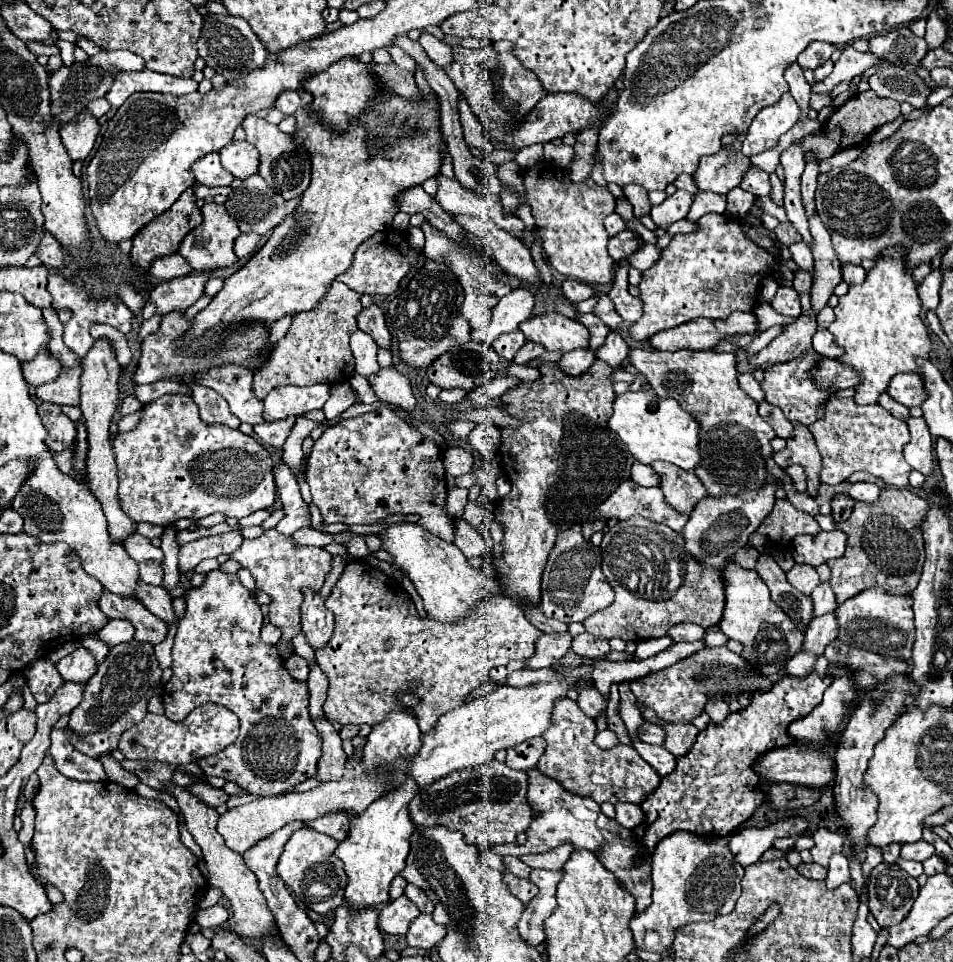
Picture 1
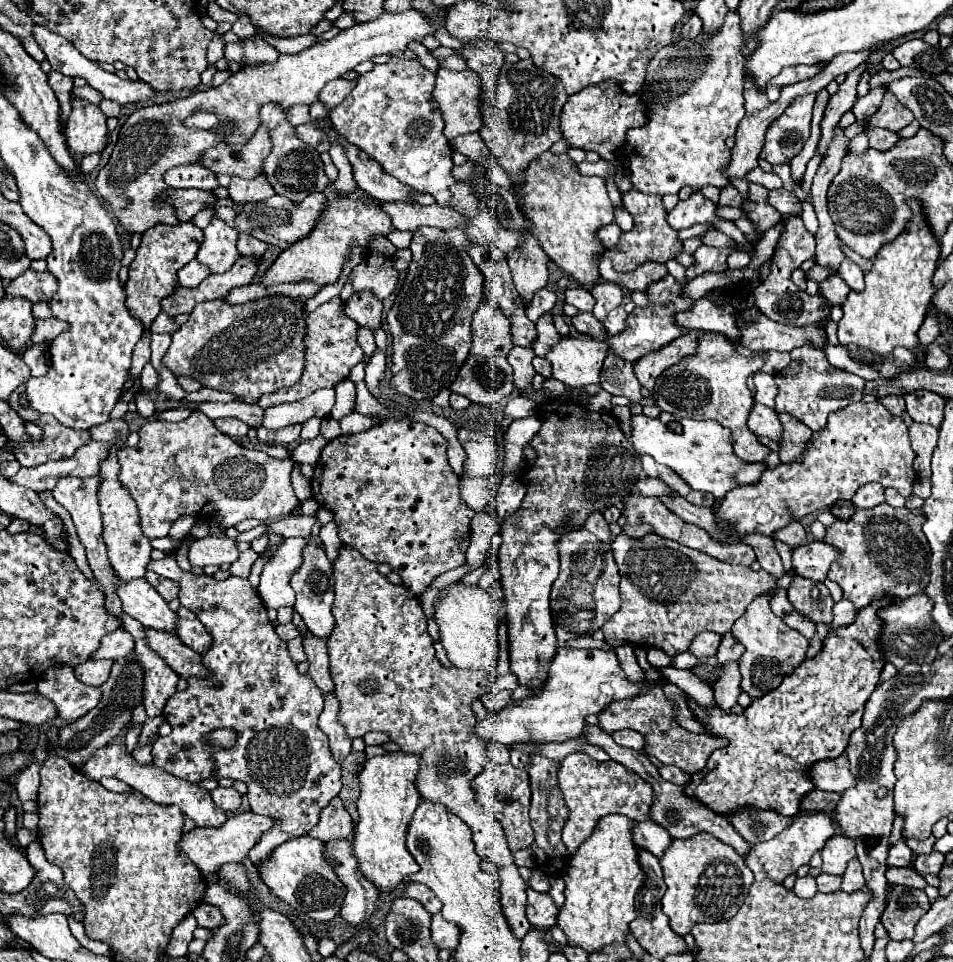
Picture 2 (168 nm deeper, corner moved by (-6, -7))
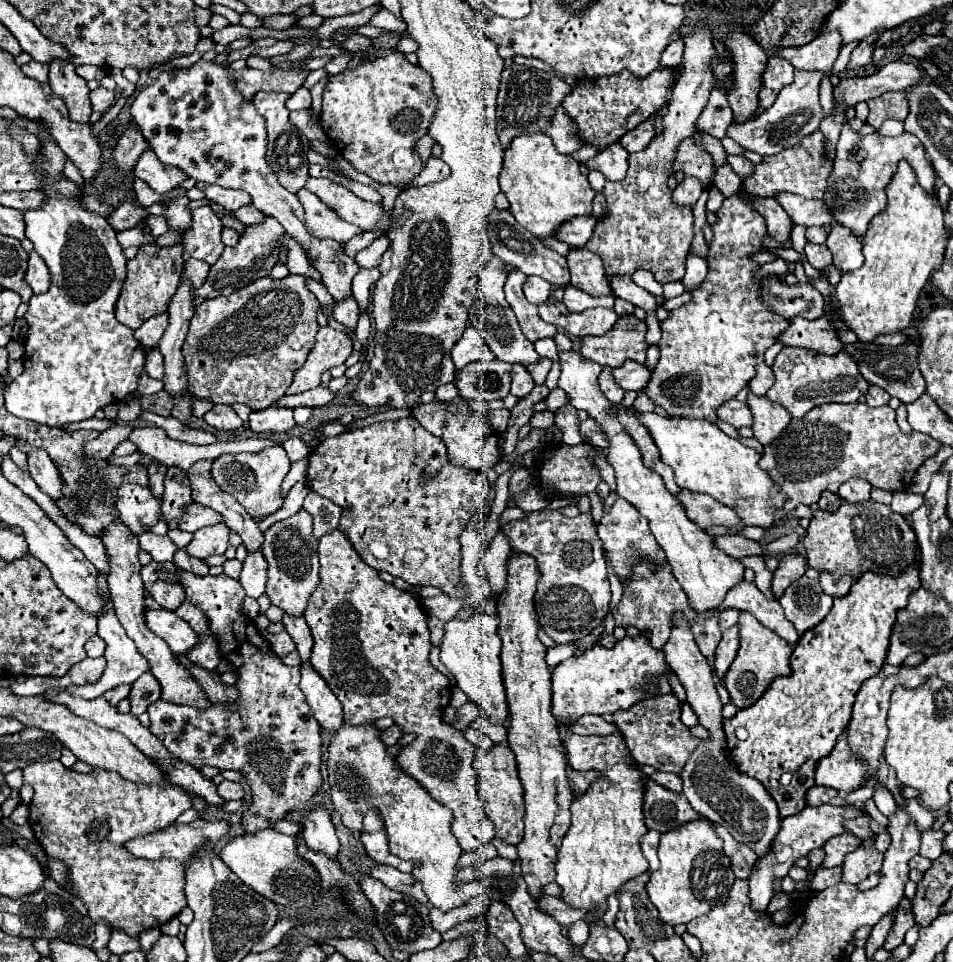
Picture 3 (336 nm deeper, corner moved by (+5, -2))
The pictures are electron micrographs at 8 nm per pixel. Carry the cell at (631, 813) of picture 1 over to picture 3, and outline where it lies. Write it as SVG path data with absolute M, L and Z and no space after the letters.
M648 830L648 834L642 836L640 840L640 846L642 846L642 852L644 856L648 858L650 862L650 868L648 872L654 872L660 868L660 862L658 862L658 856L656 856L656 850L658 850L658 842L660 842L660 834L656 830Z

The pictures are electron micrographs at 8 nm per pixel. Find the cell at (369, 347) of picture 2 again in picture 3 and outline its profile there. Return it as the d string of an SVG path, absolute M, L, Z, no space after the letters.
M348 296L346 300L340 300L334 304L334 318L350 328L356 328L358 324L358 304L354 296Z

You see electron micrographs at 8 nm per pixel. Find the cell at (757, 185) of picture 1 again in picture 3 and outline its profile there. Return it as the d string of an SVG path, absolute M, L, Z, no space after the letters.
M778 194L776 196L782 208L788 212L788 216L794 220L794 224L804 224L804 226L824 226L824 224L834 224L834 216L830 214L830 208L822 200L806 200L802 196L794 194Z

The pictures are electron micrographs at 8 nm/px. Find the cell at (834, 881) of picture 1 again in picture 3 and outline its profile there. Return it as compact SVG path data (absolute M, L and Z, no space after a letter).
M866 842L862 848L856 852L850 852L842 864L842 882L848 884L858 884L866 876L880 872L884 856L874 848L872 842Z

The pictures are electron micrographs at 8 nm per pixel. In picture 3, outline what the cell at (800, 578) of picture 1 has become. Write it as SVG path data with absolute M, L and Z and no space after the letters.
M802 576L786 588L784 596L780 598L780 606L794 628L804 634L826 618L832 608L832 598L822 592L818 580Z

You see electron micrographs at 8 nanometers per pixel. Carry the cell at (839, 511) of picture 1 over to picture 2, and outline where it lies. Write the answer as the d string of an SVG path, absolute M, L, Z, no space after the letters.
M839 501L839 503L835 503L829 511L831 511L837 519L849 519L849 517L853 517L855 507L851 505L851 501Z

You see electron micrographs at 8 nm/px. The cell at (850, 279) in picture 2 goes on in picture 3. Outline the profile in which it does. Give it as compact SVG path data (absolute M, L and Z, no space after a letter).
M840 224L832 226L832 232L826 240L828 250L834 254L834 264L842 268L842 272L856 270L862 266L862 238L852 236L850 228L840 228Z

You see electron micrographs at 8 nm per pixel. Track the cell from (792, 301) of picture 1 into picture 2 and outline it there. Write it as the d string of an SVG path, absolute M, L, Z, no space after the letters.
M791 217L781 231L775 257L771 259L771 275L755 289L755 305L761 309L761 313L765 313L777 323L797 325L797 327L817 323L827 315L825 311L821 311L819 295L809 297L805 291L797 291L797 287L791 281L791 271L805 259L813 257L813 253L815 253L815 237L807 231L807 227L799 217Z

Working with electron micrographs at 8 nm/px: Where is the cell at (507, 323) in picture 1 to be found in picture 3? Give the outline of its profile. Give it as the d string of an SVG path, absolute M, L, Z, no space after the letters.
M528 276L526 284L524 284L524 294L528 298L528 302L532 304L542 304L550 298L550 292L552 292L552 284L538 278L538 276Z

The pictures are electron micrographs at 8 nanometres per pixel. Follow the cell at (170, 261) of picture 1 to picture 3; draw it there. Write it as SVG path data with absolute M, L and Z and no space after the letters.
M188 258L184 262L184 276L188 280L192 280L192 286L194 288L200 288L208 276L208 268L210 264L206 264L204 260L194 260L194 258Z

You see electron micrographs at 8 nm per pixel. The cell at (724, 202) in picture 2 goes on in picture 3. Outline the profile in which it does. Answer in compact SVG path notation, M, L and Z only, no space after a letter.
M724 164L718 168L716 176L714 176L714 186L724 194L724 196L732 196L742 188L742 180L738 178L738 174L732 170L730 164Z

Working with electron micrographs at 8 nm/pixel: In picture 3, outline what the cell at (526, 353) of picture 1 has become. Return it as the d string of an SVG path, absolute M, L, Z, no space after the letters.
M540 358L540 362L528 366L528 372L532 374L536 384L544 384L546 382L546 372L550 370L550 366L552 366L552 362L548 358Z

